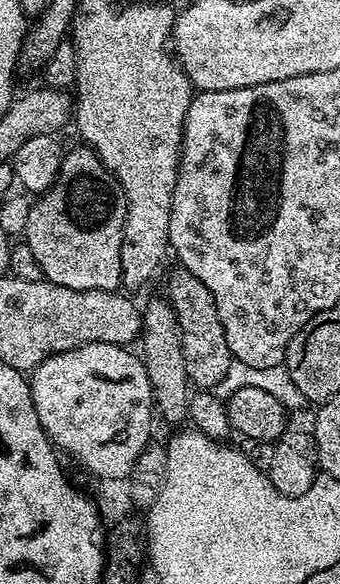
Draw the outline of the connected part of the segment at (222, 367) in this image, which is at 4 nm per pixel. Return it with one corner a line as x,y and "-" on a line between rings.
178,269
170,279
168,302
182,330
184,365
191,384
198,389
217,388
217,383
224,382
230,371
232,356
228,349
228,337
224,337
224,325
220,325
216,301
212,293
208,293
208,285
204,285
204,281
200,281
190,271

